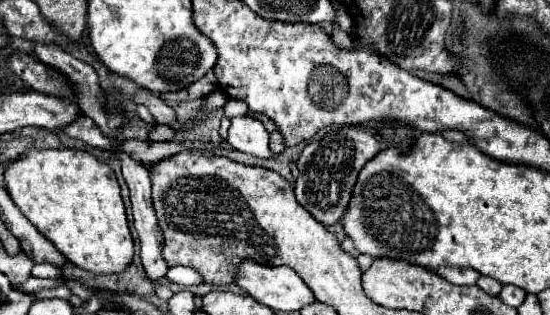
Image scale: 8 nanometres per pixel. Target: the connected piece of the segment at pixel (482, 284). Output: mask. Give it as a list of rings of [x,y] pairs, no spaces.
[[[480,277],[480,279],[478,279],[478,287],[484,289],[486,293],[490,293],[492,297],[498,297],[500,291],[502,291],[502,283],[494,281],[492,277]]]

